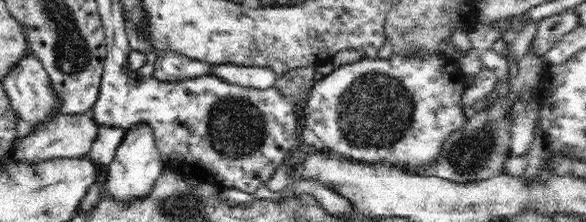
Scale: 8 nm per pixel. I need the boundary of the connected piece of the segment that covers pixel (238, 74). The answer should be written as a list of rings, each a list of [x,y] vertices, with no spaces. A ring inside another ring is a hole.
[[[235,64],[212,65],[210,75],[221,78],[224,82],[246,88],[264,90],[272,88],[278,76],[270,68],[261,66],[238,66]]]

